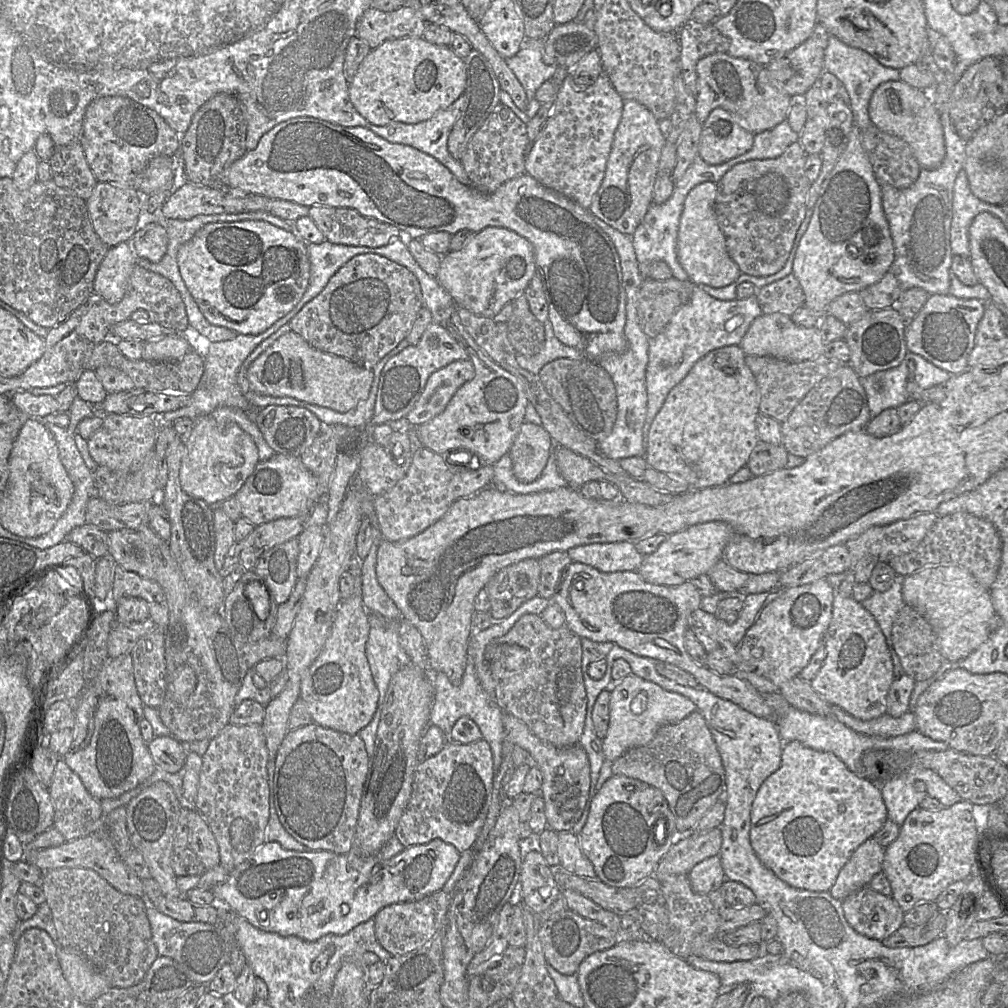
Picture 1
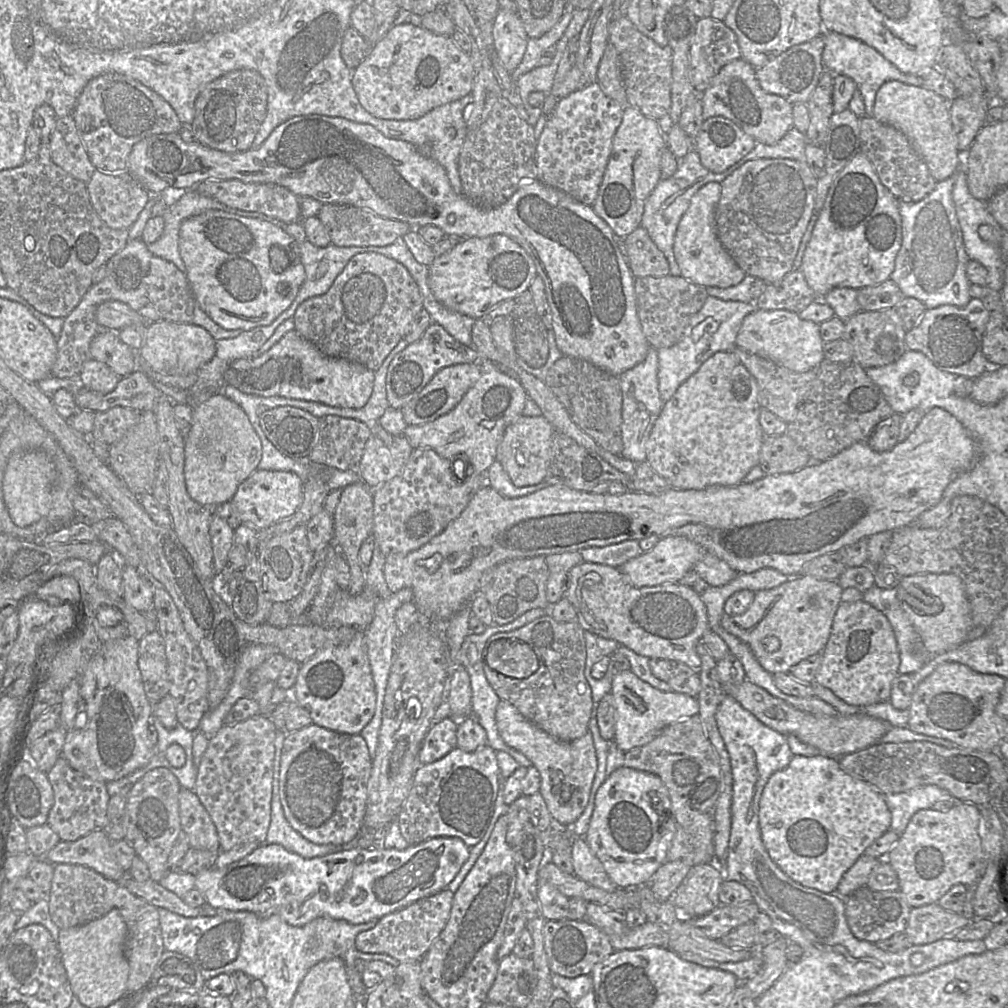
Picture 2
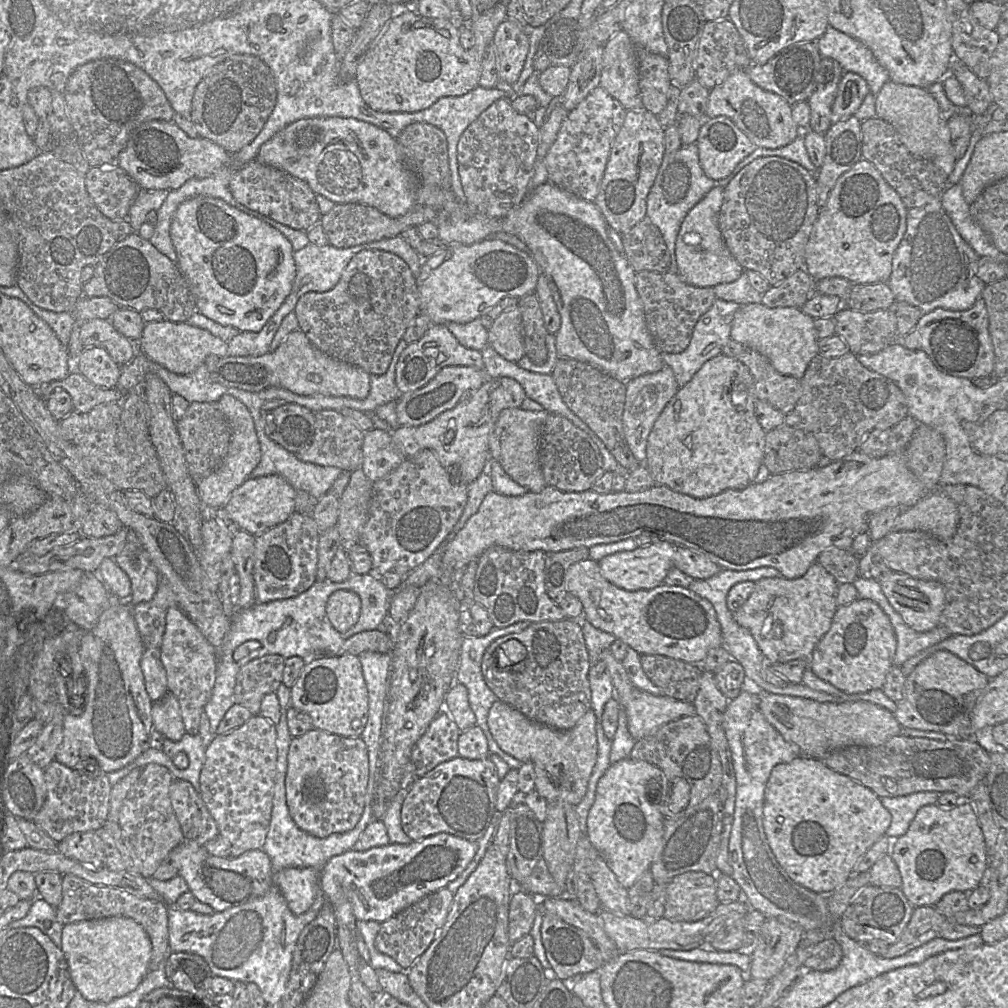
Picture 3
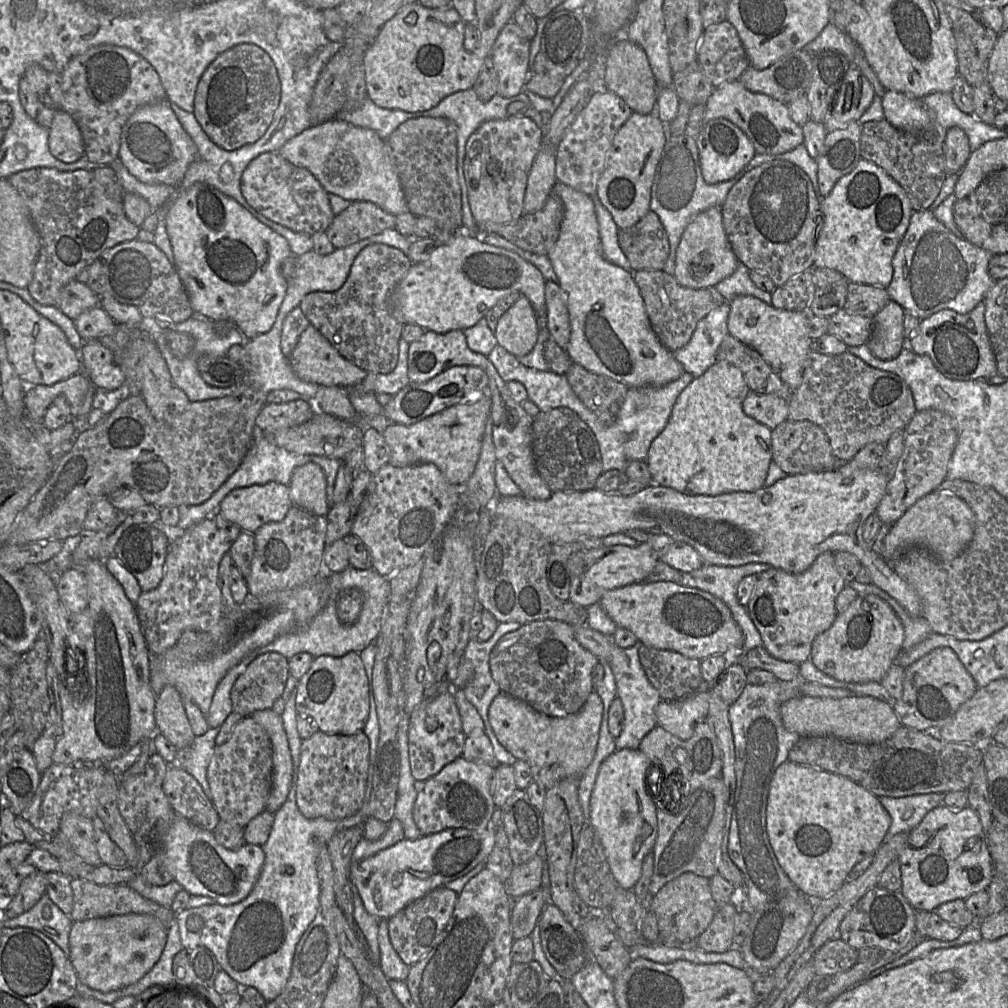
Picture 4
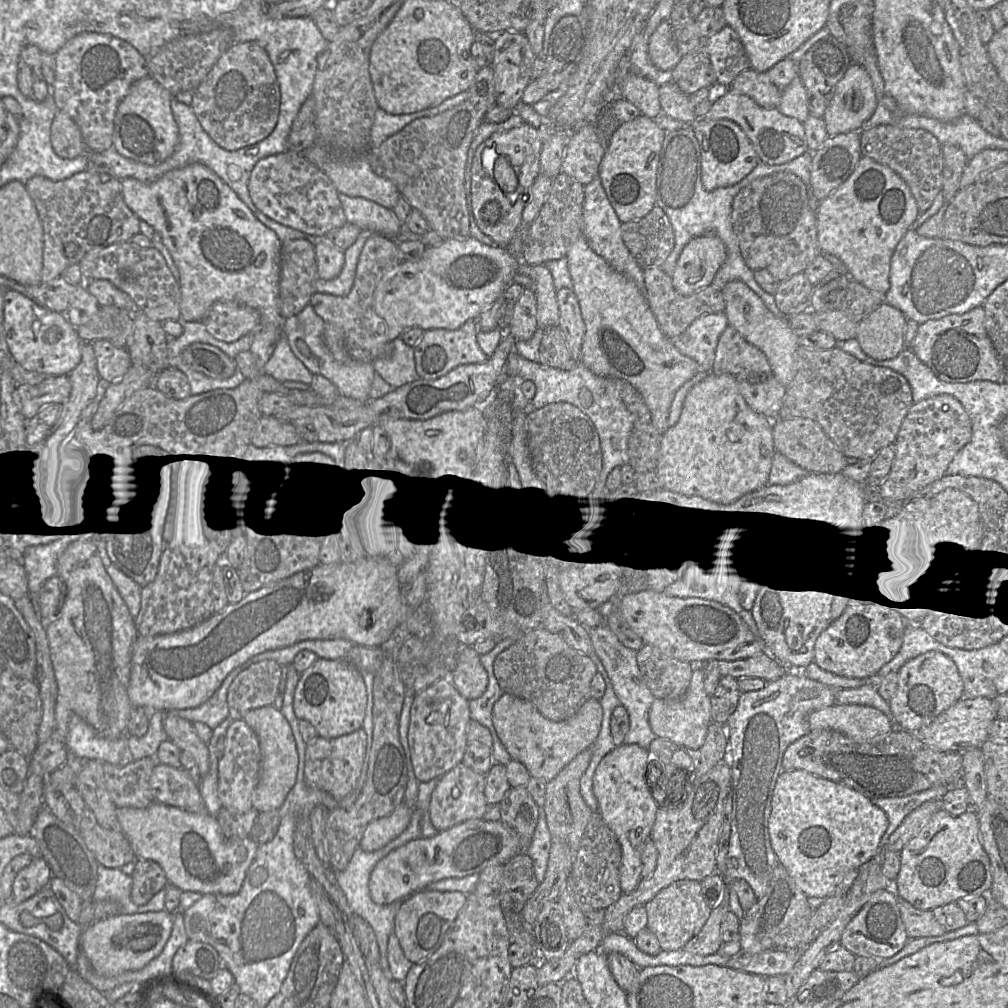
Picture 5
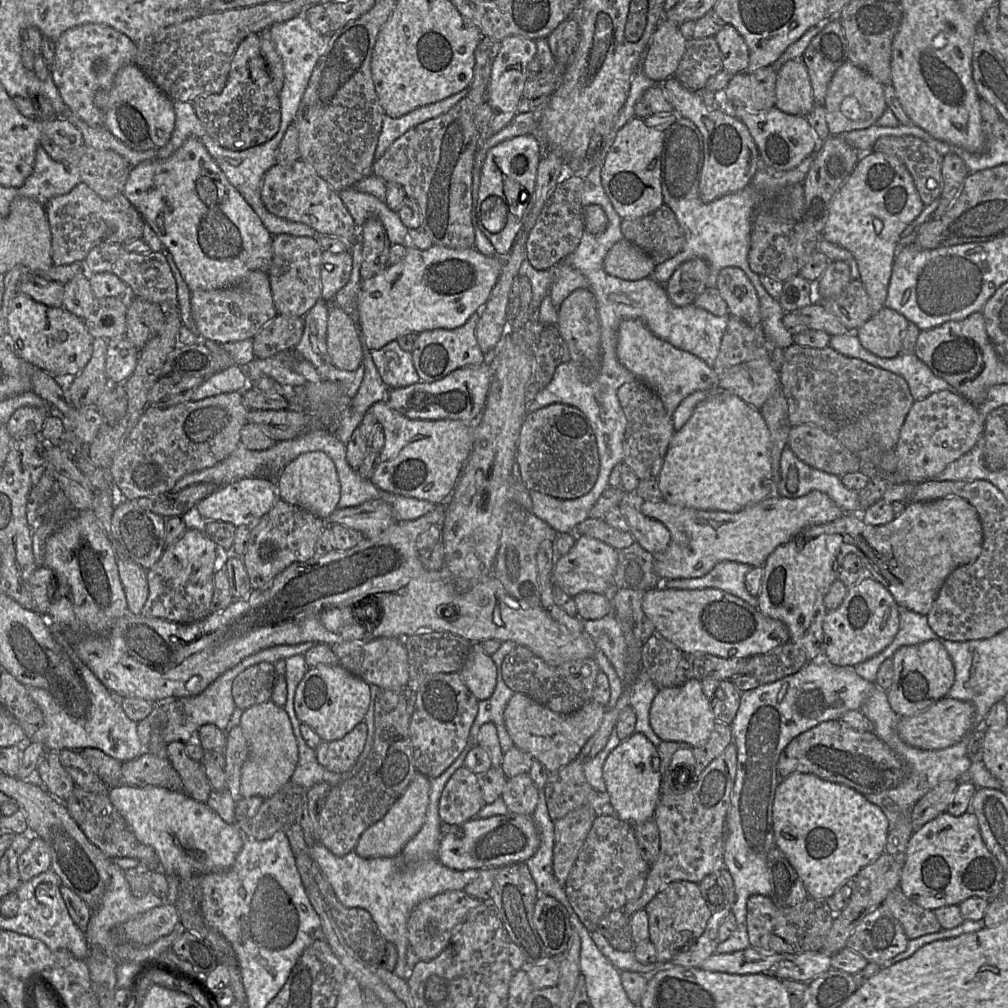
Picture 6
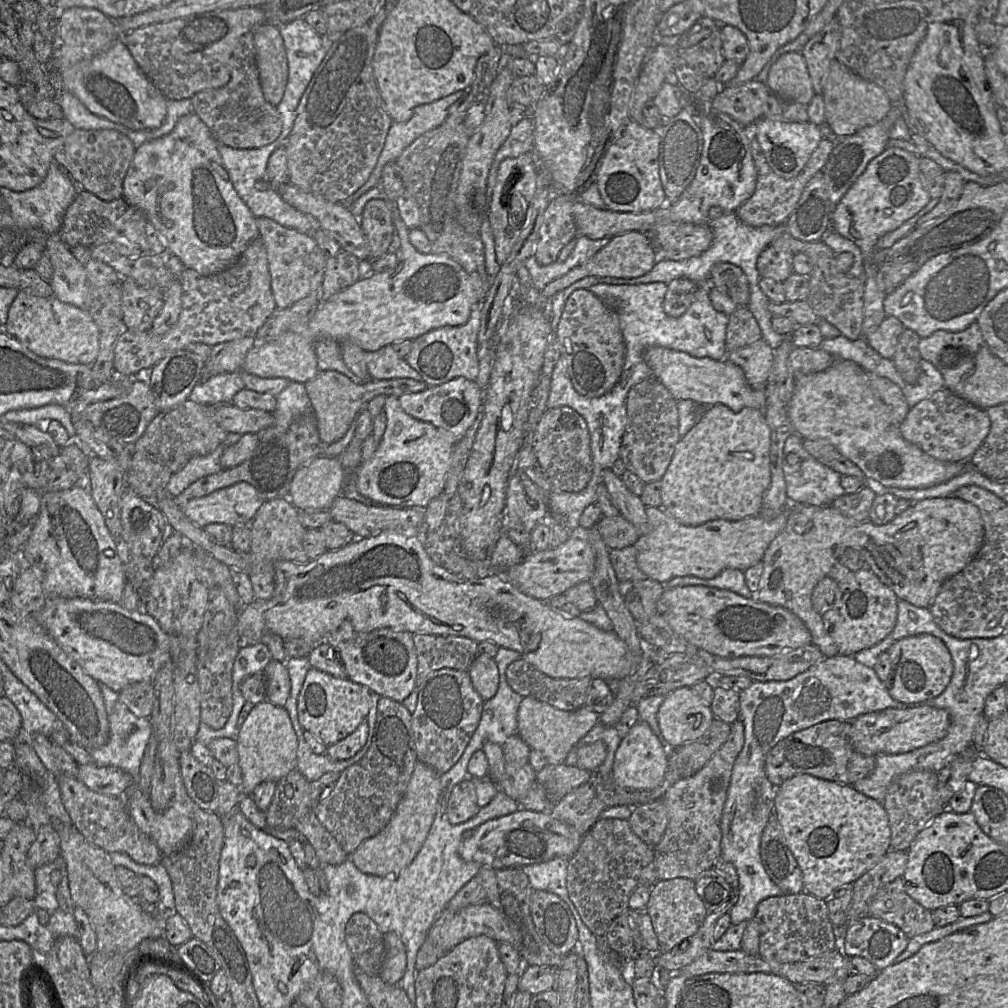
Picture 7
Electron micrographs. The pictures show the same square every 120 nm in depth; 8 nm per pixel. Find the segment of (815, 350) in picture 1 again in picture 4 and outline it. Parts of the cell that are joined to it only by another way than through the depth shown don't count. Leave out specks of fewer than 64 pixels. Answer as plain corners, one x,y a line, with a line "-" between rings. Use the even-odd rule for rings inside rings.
750,295
736,296
729,303
728,333
755,349
794,392
801,384
804,363
810,351
809,313
778,309

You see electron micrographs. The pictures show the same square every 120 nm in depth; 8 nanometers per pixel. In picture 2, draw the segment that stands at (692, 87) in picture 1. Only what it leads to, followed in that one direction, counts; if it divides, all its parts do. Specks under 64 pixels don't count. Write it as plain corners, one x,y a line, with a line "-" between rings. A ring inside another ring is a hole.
700,18
689,51
689,78
697,93
729,62
740,59
736,34
721,20

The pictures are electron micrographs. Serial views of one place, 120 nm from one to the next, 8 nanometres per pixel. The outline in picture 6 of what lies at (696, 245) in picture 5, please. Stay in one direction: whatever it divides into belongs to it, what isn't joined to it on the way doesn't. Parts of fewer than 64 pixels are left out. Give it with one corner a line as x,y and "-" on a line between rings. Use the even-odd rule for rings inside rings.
701,258
680,264
665,284
671,302
678,307
692,304
707,287
708,275
708,263

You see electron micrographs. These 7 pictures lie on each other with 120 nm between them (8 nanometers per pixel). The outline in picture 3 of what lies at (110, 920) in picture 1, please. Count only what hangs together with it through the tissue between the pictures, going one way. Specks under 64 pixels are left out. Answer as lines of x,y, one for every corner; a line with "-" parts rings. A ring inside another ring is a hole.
65,874
62,875
62,900
55,911
57,920
63,925
111,916
125,916
133,919
144,928
151,941
152,952
148,971
158,967
169,949
168,906
163,901
138,897
113,887
97,886
77,876

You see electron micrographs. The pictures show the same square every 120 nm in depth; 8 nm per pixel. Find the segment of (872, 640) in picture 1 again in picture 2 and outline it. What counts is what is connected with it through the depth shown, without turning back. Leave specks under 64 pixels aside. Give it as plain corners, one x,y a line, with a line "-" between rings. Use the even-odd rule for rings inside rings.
862,600
841,602
814,682
830,689
849,705
864,707
889,700
892,683
899,675
899,664
895,634
884,614

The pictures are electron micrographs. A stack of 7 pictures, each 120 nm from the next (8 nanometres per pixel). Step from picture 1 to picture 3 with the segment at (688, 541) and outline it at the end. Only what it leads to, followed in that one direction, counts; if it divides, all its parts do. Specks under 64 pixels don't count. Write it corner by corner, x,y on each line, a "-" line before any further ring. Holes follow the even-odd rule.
659,541
632,551
607,555
598,562
601,574
610,583
628,591
655,588
664,584
668,571
674,567
673,556
678,546
668,541

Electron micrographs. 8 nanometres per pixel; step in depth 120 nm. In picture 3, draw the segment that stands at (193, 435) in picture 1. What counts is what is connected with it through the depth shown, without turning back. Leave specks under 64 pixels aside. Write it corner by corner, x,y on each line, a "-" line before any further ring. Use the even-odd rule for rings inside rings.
228,394
223,395
217,403
229,423
231,440
226,456
219,467
196,483
200,501
203,506
210,510
224,507
231,493
249,478
249,475
261,459
261,448
254,422
245,405

